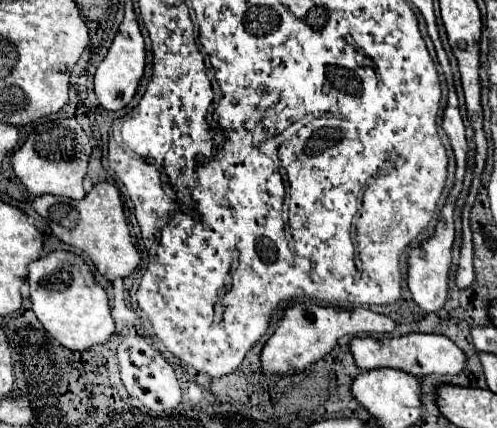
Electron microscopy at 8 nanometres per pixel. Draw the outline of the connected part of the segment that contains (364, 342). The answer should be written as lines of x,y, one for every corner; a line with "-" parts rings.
410,333
402,337
386,337
386,339
372,339
372,337
356,337
350,343
352,355
360,371
392,367
412,375
458,375
466,369
466,353
448,337
444,335
428,335
428,333

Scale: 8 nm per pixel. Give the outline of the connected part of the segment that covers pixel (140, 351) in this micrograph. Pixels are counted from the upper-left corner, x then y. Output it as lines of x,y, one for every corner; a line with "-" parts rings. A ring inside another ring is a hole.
126,337
118,345
118,365
120,365
122,383
128,391
128,395
138,399
144,407
148,407
152,411
164,411
164,409
178,407
180,397
182,397
178,377
176,377
172,365
144,337

